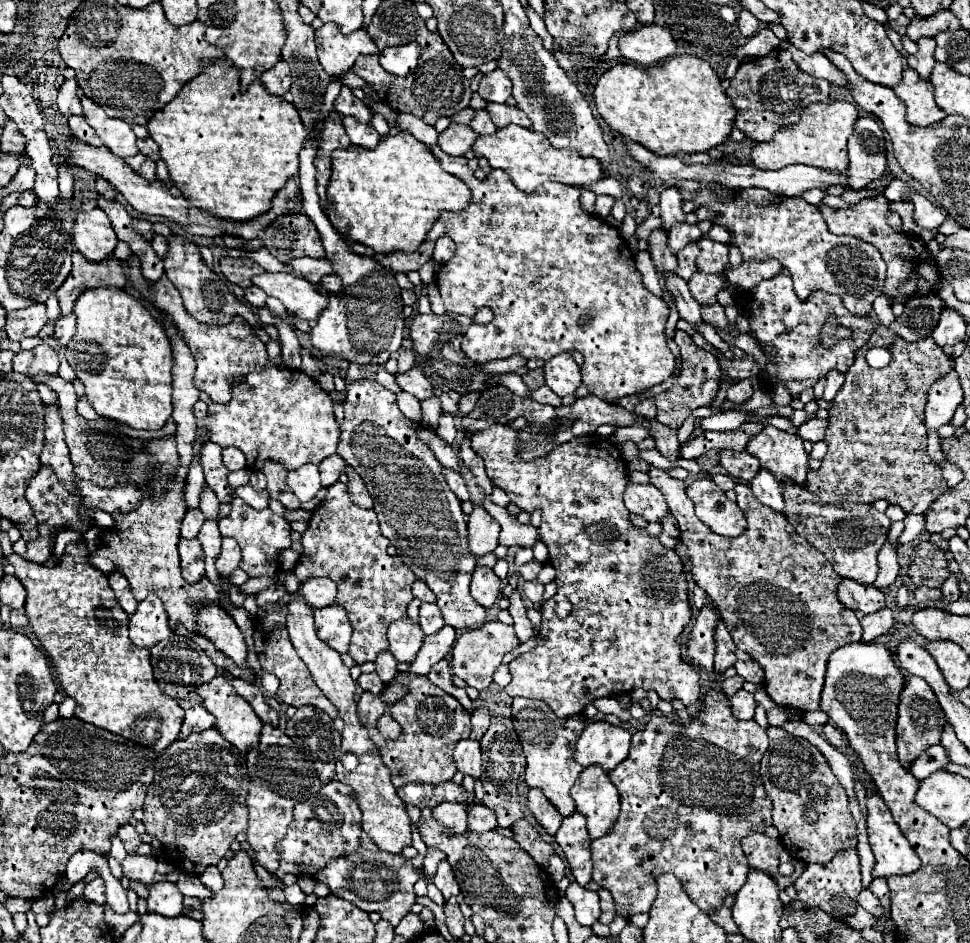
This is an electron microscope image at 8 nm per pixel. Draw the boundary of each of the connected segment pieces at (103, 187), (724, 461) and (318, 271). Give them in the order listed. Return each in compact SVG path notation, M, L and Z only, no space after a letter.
M96 176L96 190L98 190L98 194L102 194L104 198L116 198L116 190L114 190L114 186L108 182L108 180L104 180L102 176Z
M720 450L718 452L718 458L720 458L722 468L728 474L732 474L738 480L746 480L746 482L750 482L752 480L752 474L756 474L758 468L760 468L756 456L752 456L746 450L742 450L742 452L736 452L736 450Z
M294 258L294 260L288 260L286 266L290 266L296 274L300 274L312 284L318 284L324 274L332 272L332 266L328 264L326 258L318 258L318 260L316 258Z

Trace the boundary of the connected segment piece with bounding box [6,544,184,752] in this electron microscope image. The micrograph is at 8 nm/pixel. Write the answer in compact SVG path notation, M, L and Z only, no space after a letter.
M68 544L62 556L62 562L54 568L30 562L22 558L20 554L12 554L6 559L16 568L16 578L22 582L22 586L28 592L24 610L30 618L32 632L40 640L48 658L52 660L52 668L54 668L54 674L60 686L78 704L74 714L84 722L90 722L98 728L120 734L156 752L172 744L178 738L184 710L180 708L178 700L166 696L158 688L154 674L152 674L152 666L150 666L150 650L134 646L130 642L128 632L126 632L128 614L120 608L104 572L100 572L88 562L90 552L86 544Z

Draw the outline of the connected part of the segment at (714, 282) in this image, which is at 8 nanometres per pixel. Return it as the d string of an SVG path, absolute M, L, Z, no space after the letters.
M696 272L696 276L692 276L692 280L688 280L688 286L700 306L712 306L718 302L716 294L722 288L728 288L728 282L720 276L708 276L708 274Z

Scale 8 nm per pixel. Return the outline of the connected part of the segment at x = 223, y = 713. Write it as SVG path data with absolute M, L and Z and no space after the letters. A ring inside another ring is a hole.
M222 676L212 678L208 684L200 684L196 688L196 692L204 700L202 706L216 716L216 728L230 744L234 744L242 752L248 752L250 748L258 748L260 730L262 730L264 724L260 722L260 718L256 718L256 712L252 710L252 706L240 694L236 694L234 688Z

